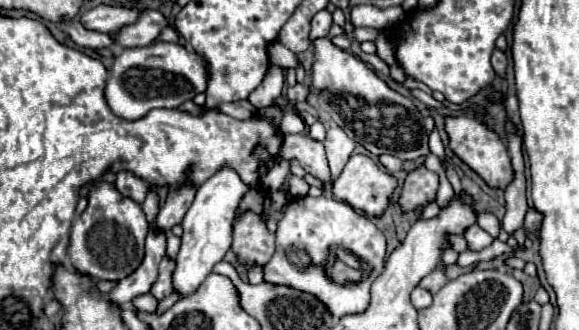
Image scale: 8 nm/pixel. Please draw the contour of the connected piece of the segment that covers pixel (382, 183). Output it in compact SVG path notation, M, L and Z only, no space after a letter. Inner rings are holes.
M351 155L341 175L333 181L333 195L367 215L381 215L389 205L397 181L383 173L367 155Z

